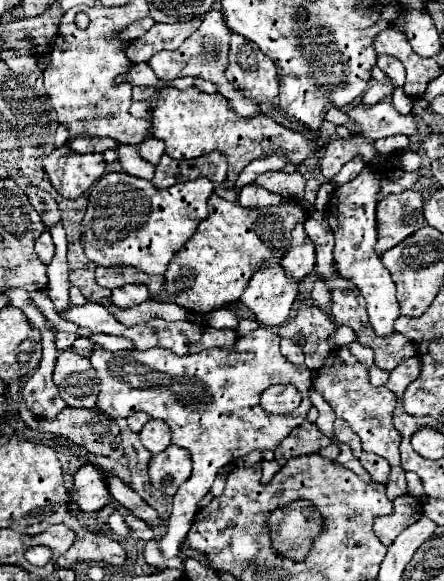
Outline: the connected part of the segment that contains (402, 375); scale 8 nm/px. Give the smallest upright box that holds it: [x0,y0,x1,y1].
[386,358,420,402]

